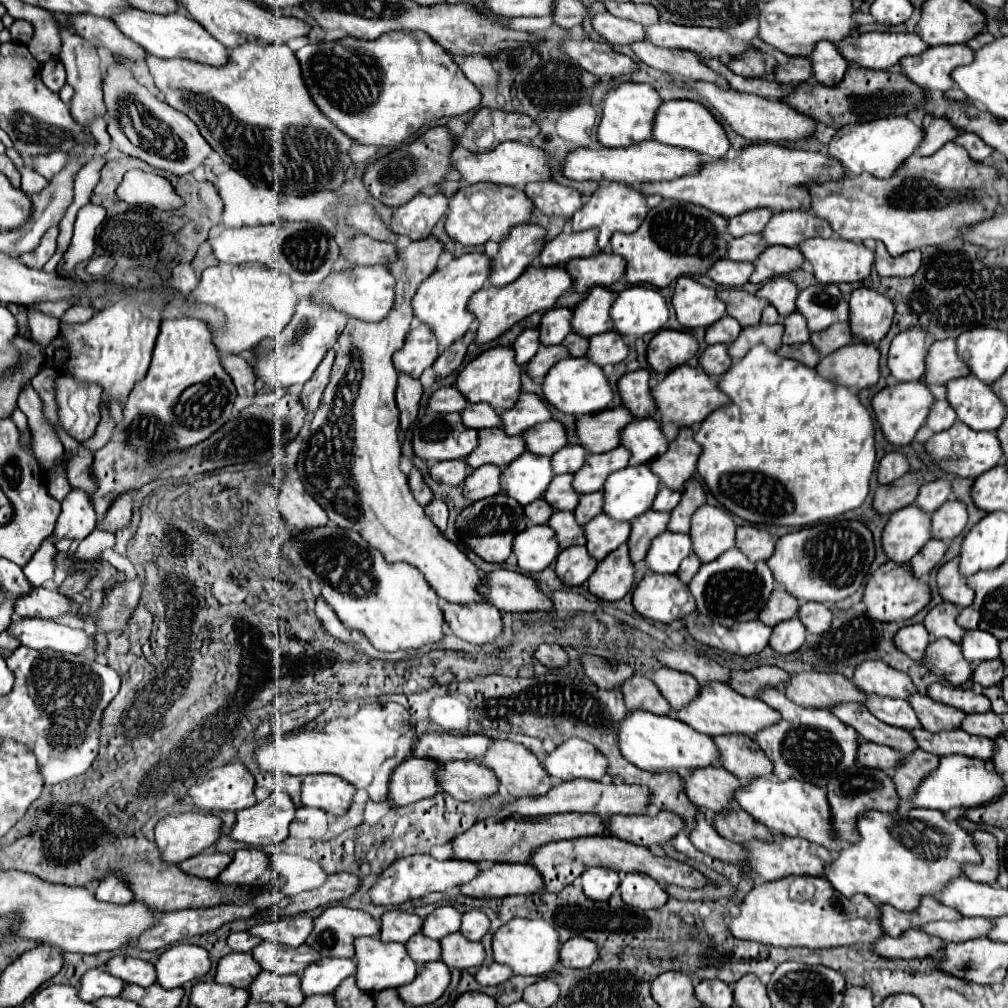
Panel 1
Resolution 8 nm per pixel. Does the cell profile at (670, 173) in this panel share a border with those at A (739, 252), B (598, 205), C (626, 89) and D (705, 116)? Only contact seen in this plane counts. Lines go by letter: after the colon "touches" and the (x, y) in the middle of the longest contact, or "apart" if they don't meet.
A: apart
B: touches (622, 181)
C: touches (629, 145)
D: touches (680, 147)

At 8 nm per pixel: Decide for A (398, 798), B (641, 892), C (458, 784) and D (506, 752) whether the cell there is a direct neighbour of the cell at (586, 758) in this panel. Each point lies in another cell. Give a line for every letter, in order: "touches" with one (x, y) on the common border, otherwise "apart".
A: apart
B: apart
C: apart
D: touches (547, 772)

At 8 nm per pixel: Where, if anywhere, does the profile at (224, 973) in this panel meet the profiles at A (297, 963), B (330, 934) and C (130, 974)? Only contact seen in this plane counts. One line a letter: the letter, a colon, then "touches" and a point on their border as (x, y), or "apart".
A: touches (256, 961)
B: apart
C: apart

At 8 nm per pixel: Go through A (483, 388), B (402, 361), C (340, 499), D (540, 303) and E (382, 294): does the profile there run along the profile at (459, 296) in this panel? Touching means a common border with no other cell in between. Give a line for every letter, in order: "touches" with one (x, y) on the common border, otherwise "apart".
A: apart
B: touches (434, 334)
C: touches (416, 292)
D: touches (469, 301)
E: apart

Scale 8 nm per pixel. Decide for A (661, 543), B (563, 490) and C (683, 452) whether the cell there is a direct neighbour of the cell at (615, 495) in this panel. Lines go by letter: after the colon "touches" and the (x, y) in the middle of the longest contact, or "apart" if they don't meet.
A: apart
B: apart
C: touches (654, 473)

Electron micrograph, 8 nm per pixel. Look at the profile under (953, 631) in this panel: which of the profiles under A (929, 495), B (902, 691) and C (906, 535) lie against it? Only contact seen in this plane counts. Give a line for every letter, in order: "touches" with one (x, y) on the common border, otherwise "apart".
A: apart
B: apart
C: apart

